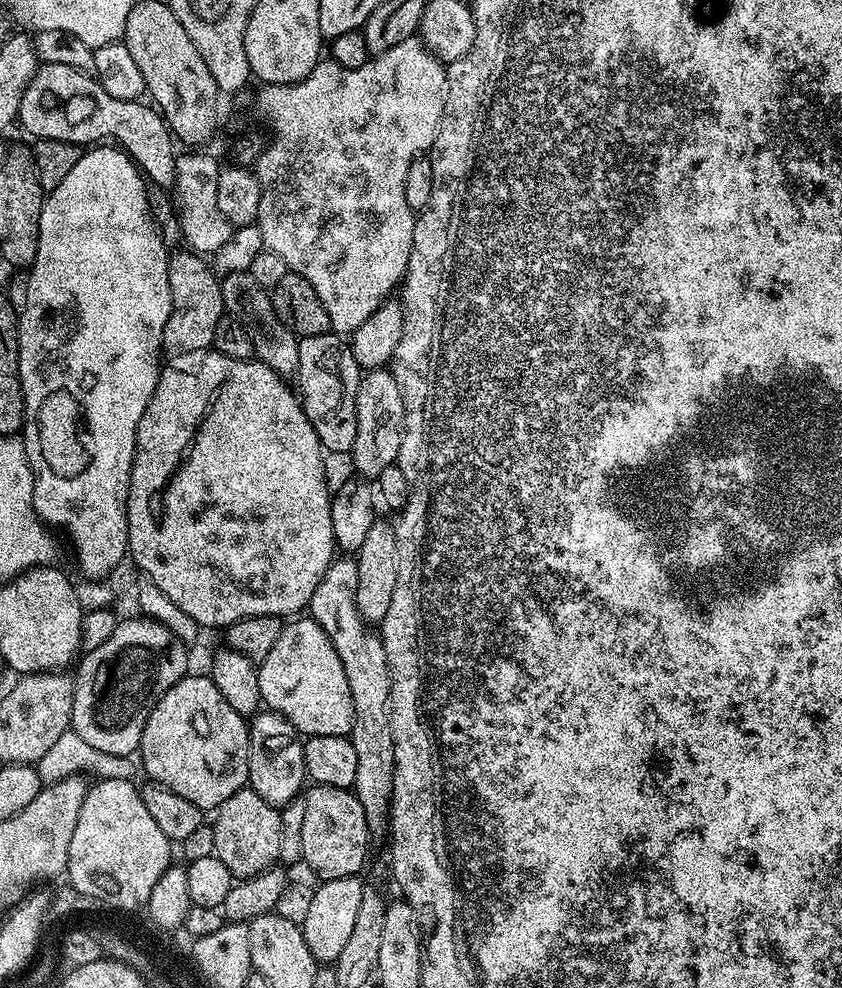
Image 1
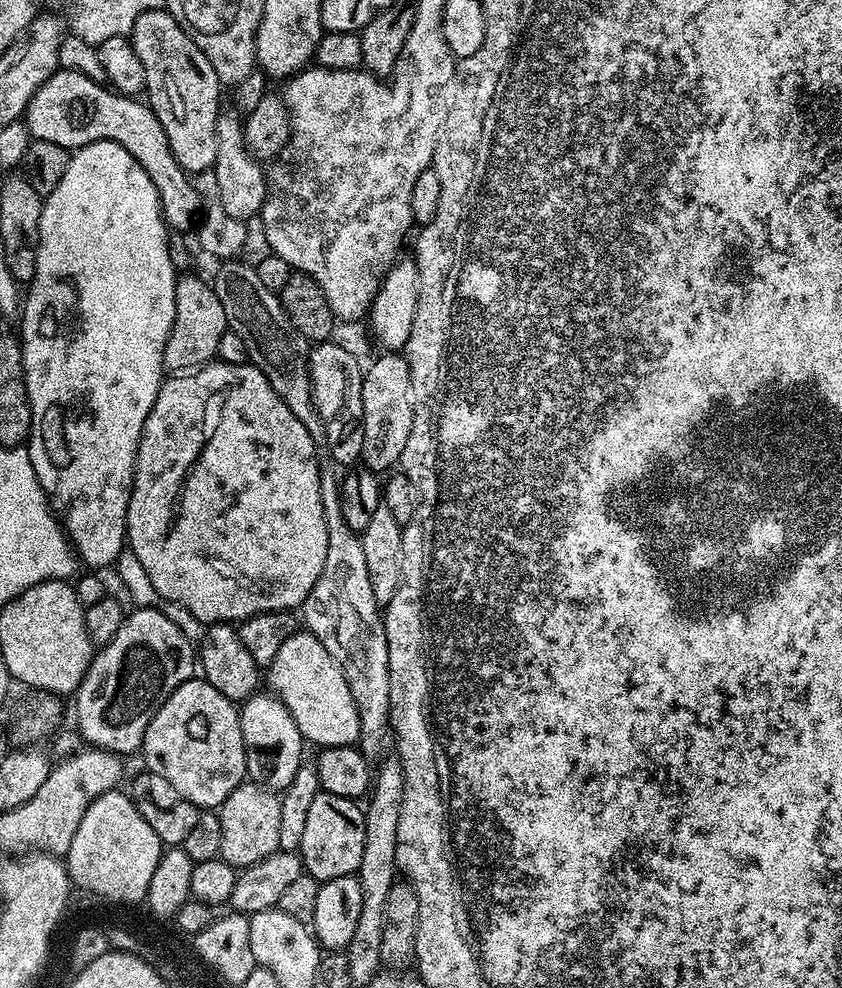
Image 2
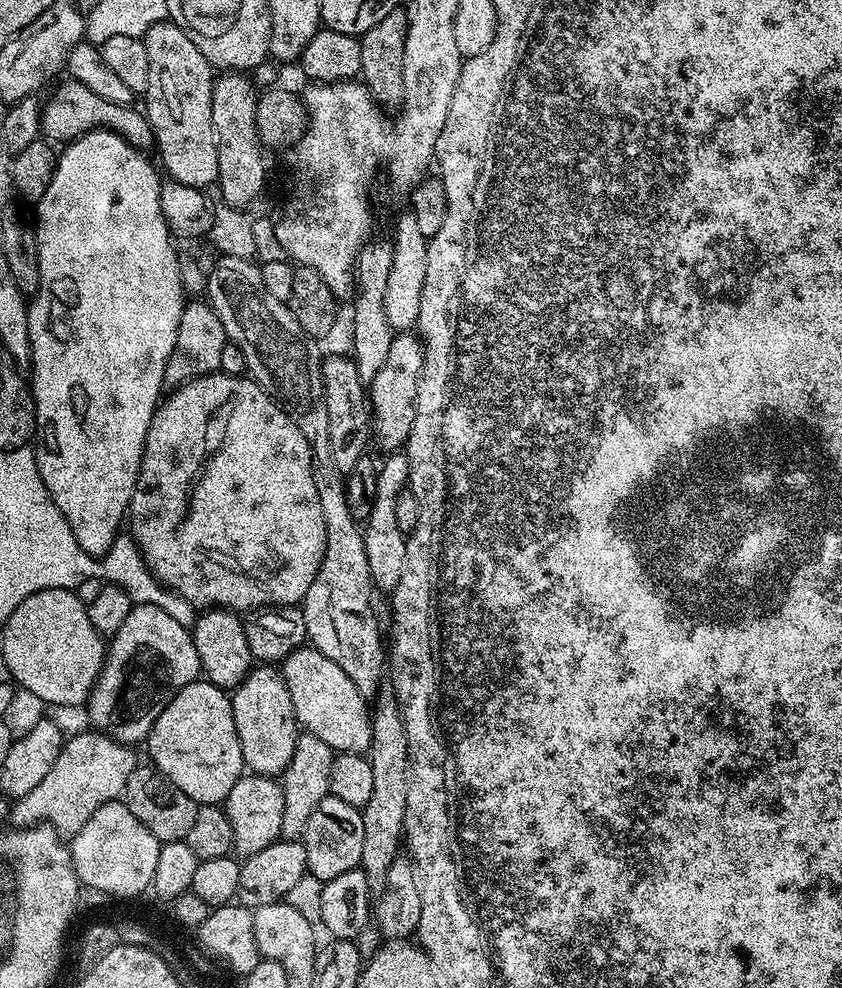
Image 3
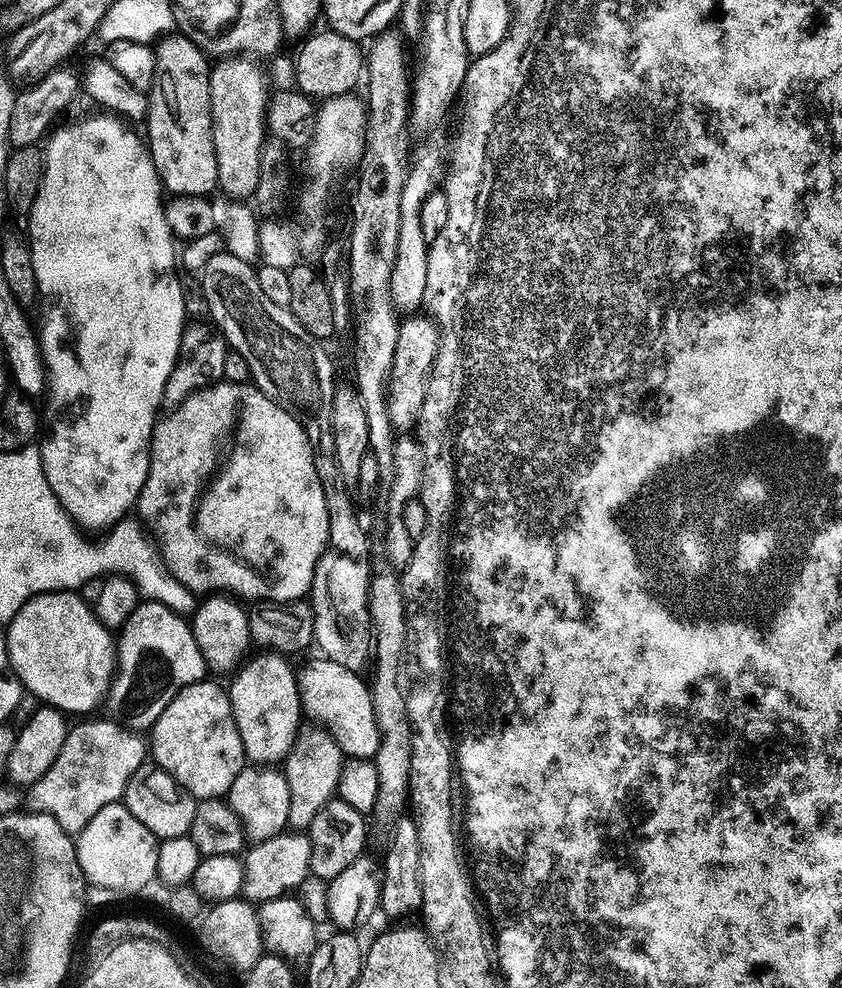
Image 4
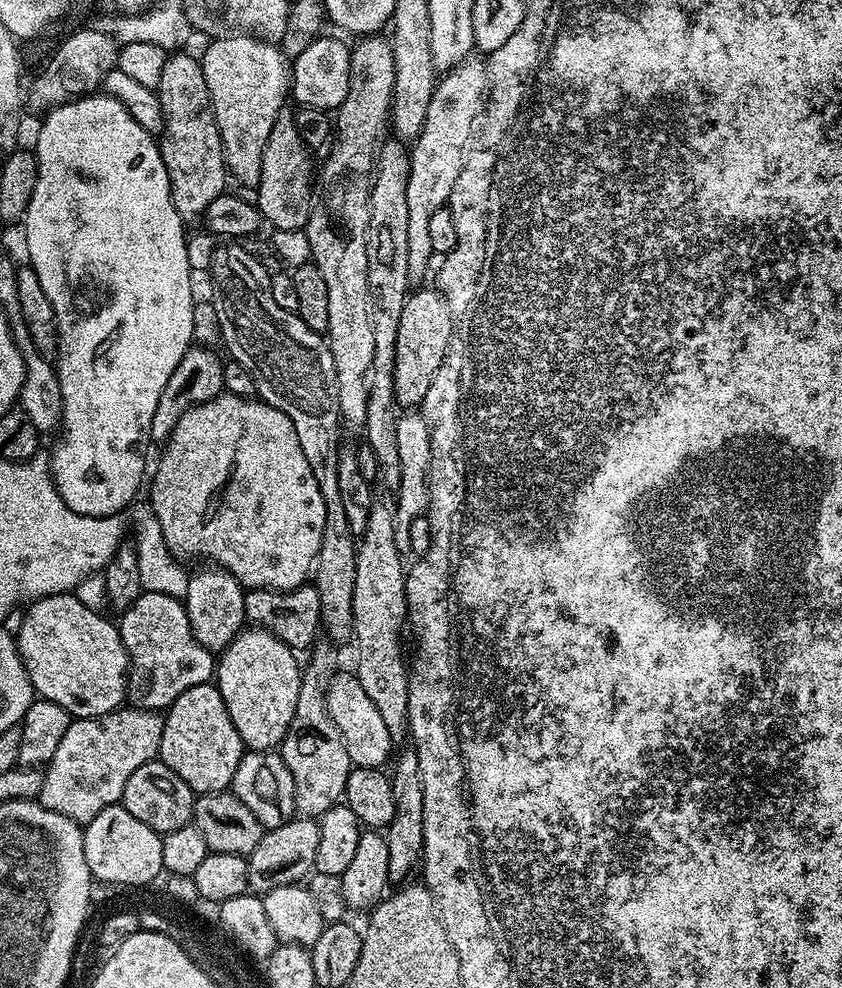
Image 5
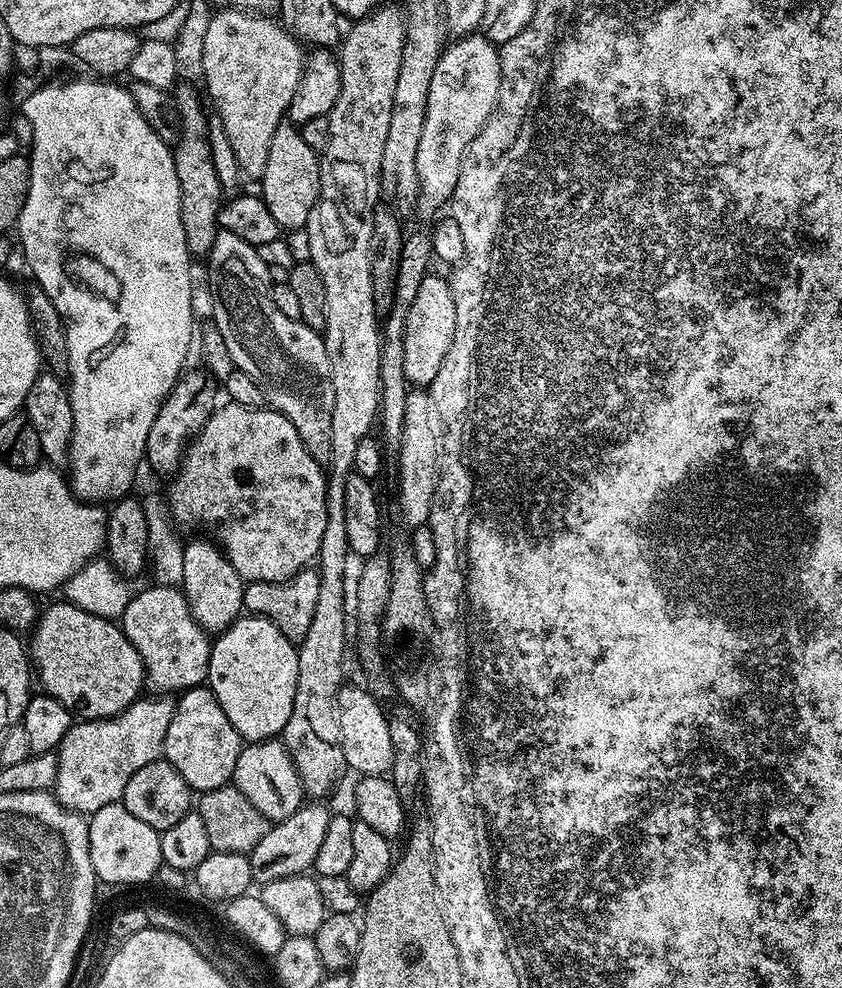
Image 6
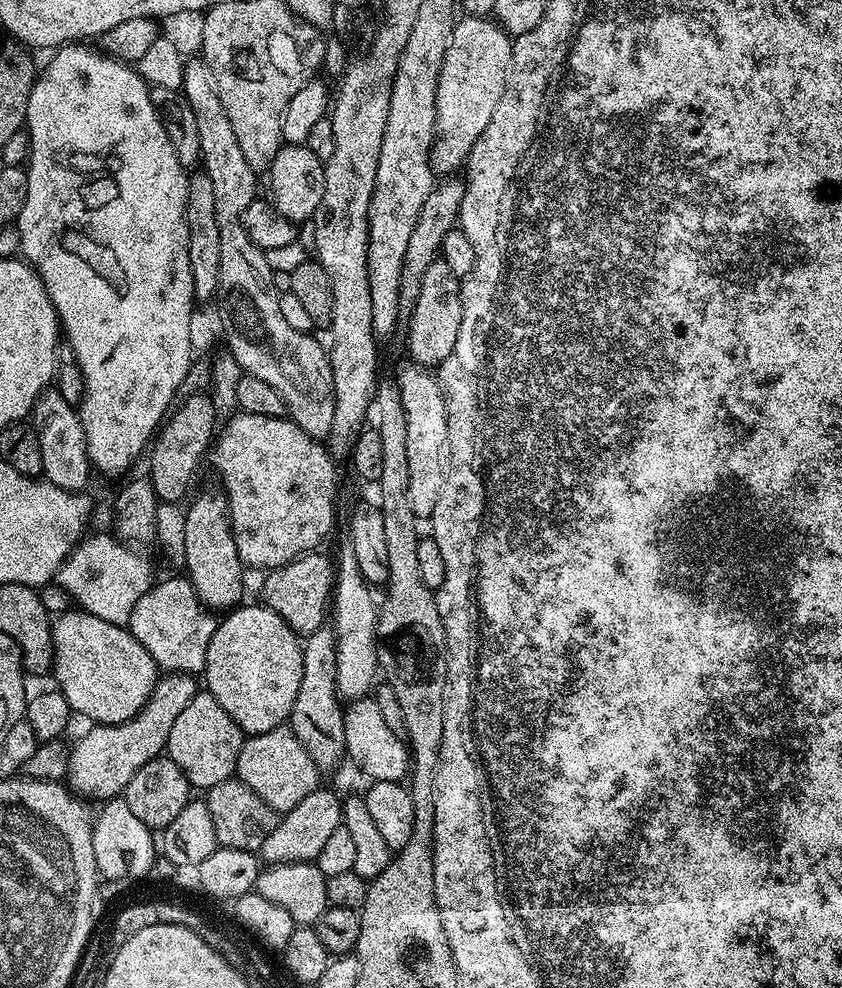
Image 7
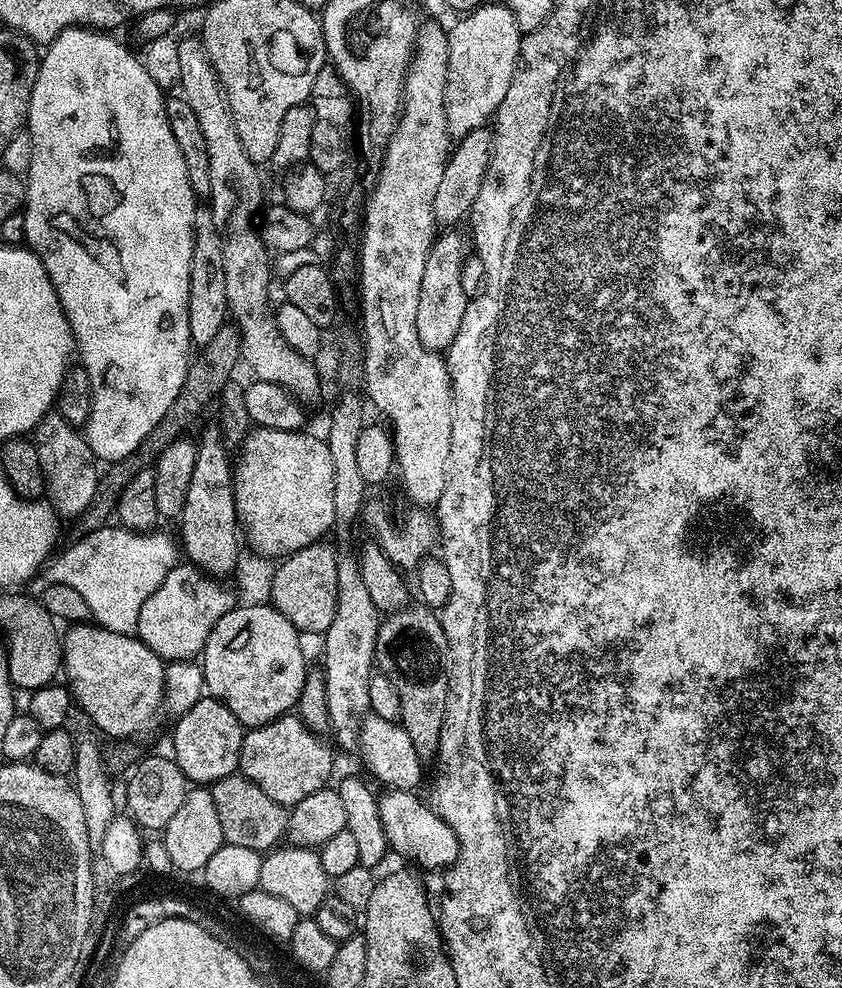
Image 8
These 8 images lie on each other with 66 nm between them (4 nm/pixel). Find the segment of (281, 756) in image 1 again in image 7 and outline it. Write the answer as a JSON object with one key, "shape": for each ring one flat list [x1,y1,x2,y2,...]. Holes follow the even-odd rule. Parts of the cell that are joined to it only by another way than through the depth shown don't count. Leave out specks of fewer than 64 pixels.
{"shape":[[259,603,249,608,237,606,227,613,225,620,217,623,214,634,210,638,210,646,206,650,206,662,202,680,206,683,206,691,218,698,218,706,234,718,241,732,257,736,266,730,281,727,291,717,294,698,298,698,298,686,302,682,302,654,304,649,295,632,282,622,274,610,265,608]]}

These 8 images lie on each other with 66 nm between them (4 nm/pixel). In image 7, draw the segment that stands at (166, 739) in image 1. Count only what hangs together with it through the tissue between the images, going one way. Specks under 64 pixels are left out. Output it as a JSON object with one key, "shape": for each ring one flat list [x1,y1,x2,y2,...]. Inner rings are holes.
{"shape":[[200,690,194,698,190,698,186,710,182,710,178,718,174,718,166,755,178,765,182,774,186,774,193,789,207,790,218,786,218,782,233,779,238,754,245,739,245,733,241,732,234,718,230,718,230,714,226,714,222,706,218,706,218,698,214,698,206,690]]}

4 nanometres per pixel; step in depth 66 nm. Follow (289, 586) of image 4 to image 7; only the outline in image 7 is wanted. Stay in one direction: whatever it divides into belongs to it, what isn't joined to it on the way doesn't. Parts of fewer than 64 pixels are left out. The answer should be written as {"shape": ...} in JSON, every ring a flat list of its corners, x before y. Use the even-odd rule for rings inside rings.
{"shape":[[242,411,227,417,215,433,210,460,212,456,212,464,220,475,222,491,228,498,228,514,240,562,249,569,280,568,291,560,319,549,320,543,327,538,336,512,333,501,336,498,337,461,331,451,320,444,323,443,306,434,306,430,302,430,290,418]]}

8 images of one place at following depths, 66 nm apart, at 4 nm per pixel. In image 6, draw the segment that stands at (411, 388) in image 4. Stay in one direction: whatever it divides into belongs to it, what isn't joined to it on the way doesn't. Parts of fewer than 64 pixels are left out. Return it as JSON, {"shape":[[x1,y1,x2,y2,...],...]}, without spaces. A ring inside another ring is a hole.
{"shape":[[435,274,424,276,422,286,418,286,418,294,415,295,414,302,406,314,402,338,402,366,405,368,405,378,409,385,431,385,450,350,455,325,456,311,449,281]]}

